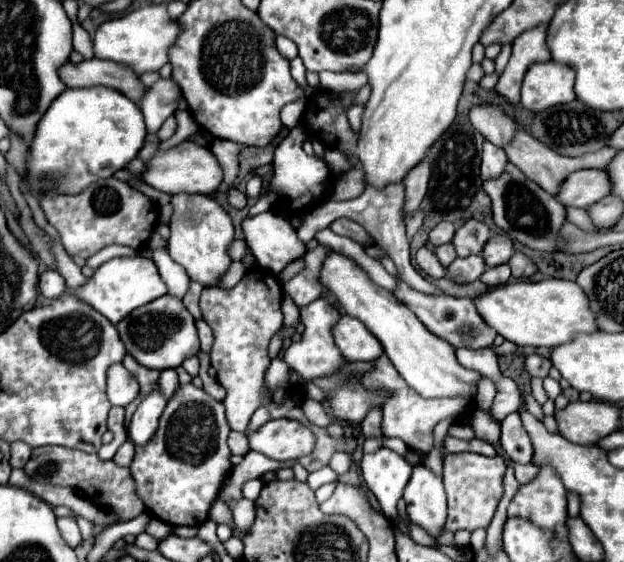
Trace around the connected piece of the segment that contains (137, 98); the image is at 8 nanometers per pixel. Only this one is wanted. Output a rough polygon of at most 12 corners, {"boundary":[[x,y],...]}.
{"boundary":[[109,60],[67,62],[69,88],[109,86],[135,104],[147,88],[123,64]]}

